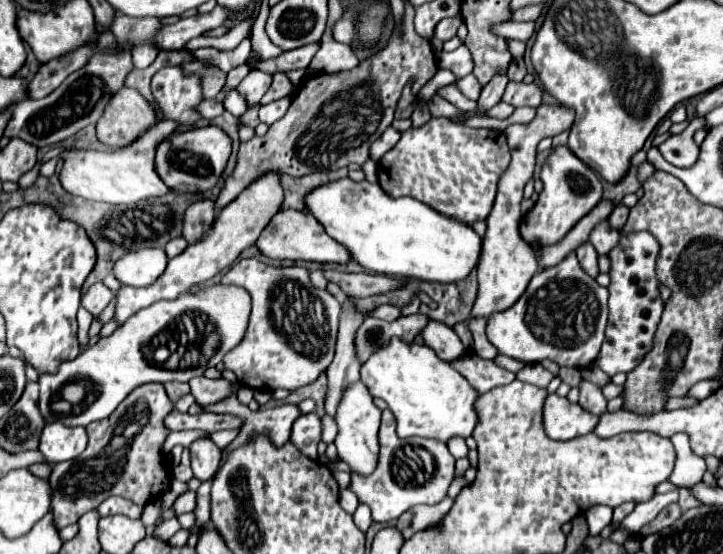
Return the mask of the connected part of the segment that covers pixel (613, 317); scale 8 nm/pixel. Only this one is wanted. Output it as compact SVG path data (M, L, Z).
M651 232L621 234L617 248L609 252L611 260L611 284L609 284L609 322L605 330L605 342L597 356L597 364L609 376L617 372L631 372L653 346L653 336L663 312L663 300L659 296L659 280L655 276L655 258L659 244Z

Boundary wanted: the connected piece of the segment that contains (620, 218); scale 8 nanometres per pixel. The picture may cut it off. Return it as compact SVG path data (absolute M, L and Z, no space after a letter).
M619 204L619 206L615 206L615 208L613 208L613 212L609 214L609 224L611 224L613 228L621 230L621 228L625 226L627 218L629 218L629 208L627 208L627 206L623 206L623 204Z

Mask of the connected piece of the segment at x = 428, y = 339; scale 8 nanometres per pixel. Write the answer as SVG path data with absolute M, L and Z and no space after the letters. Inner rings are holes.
M429 320L431 324L425 326L425 330L421 332L423 336L423 342L435 350L435 354L451 364L453 360L457 360L457 356L463 356L467 352L467 348L461 344L459 336L453 332L453 328L445 326L443 322L435 322L435 320Z

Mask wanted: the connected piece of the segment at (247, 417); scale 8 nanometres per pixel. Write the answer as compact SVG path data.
M236 392L231 394L227 400L219 400L217 404L211 404L209 408L203 406L203 410L237 414L237 416L241 416L243 422L245 422L243 428L241 428L241 432L239 432L239 436L237 436L227 448L222 450L220 467L225 463L229 452L236 449L237 446L245 444L251 434L259 434L259 432L263 432L263 430L269 430L271 442L273 442L275 446L283 446L283 444L289 440L289 436L291 436L291 426L293 426L293 422L301 416L297 404L283 404L283 406L277 406L277 408L251 412L245 404L239 402Z

